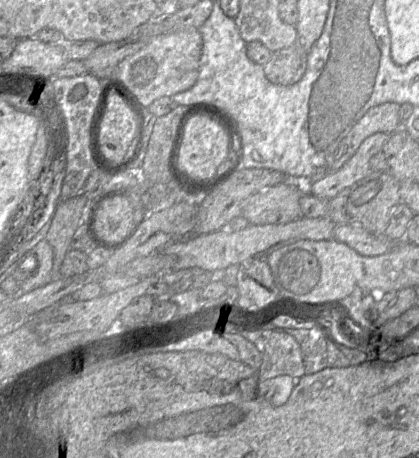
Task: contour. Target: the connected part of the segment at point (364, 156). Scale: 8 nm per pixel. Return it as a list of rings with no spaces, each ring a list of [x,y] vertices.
[[[377,132],[367,137],[341,168],[329,172],[312,184],[310,184],[310,178],[291,179],[292,183],[300,190],[301,195],[311,193],[319,198],[330,200],[372,172],[370,160],[382,149],[389,135]]]

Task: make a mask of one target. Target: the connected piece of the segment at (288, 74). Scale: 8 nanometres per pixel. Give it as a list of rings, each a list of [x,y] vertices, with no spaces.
[[[298,40],[289,47],[271,52],[270,60],[263,66],[266,78],[273,84],[293,85],[301,80],[307,68],[308,52]]]

